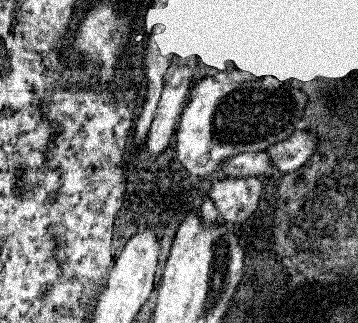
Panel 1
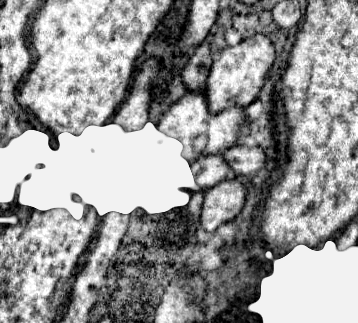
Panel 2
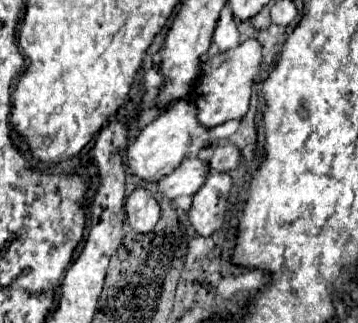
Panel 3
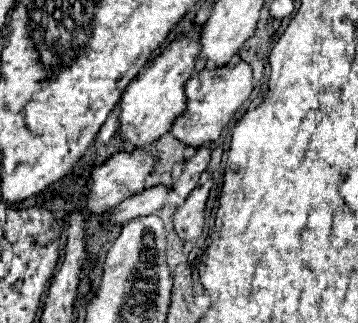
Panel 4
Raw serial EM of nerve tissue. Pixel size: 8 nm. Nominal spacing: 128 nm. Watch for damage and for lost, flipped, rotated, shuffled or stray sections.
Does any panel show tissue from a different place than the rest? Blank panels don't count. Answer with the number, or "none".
none

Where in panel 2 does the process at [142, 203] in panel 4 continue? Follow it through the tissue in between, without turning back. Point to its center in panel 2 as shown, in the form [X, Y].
[208, 171]

